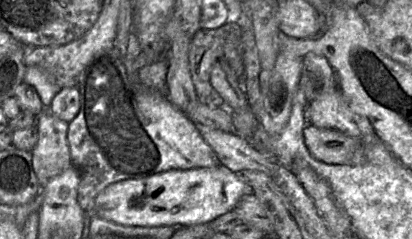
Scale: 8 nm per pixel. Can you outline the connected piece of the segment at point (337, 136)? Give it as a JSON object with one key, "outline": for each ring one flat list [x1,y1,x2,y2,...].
{"outline":[[308,125,303,136,310,154,319,161,339,165,365,162,363,142,338,130]]}

